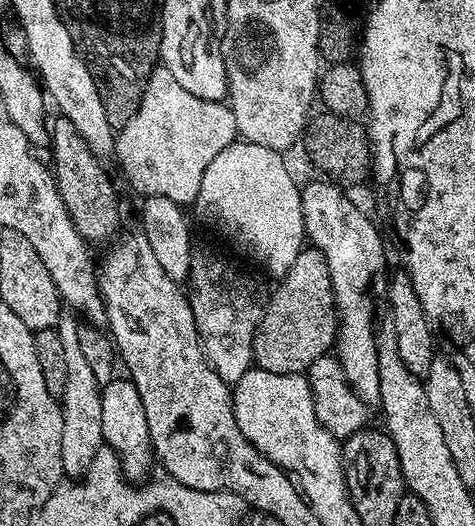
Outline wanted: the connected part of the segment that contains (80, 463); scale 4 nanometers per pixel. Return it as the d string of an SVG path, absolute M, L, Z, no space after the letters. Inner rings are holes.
M64 313L59 319L58 332L61 344L65 347L65 392L61 399L63 408L63 431L61 432L61 464L64 475L82 476L91 467L91 461L104 445L101 432L101 396L103 391L97 376L93 376L93 368L89 368L89 360L81 352L79 339L80 323L75 322L76 315Z

